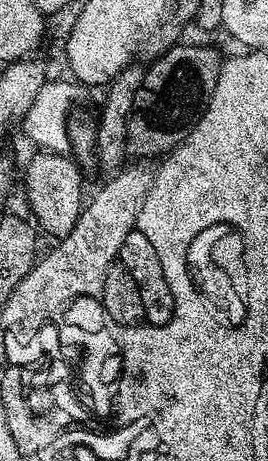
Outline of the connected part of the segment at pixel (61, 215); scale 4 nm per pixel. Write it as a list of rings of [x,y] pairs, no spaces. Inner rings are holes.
[[[35,152],[28,160],[23,184],[27,188],[27,202],[36,218],[34,221],[42,233],[44,230],[45,233],[52,234],[52,239],[58,240],[73,232],[73,224],[77,224],[79,213],[85,205],[83,177],[85,174],[79,163],[67,154]]]

